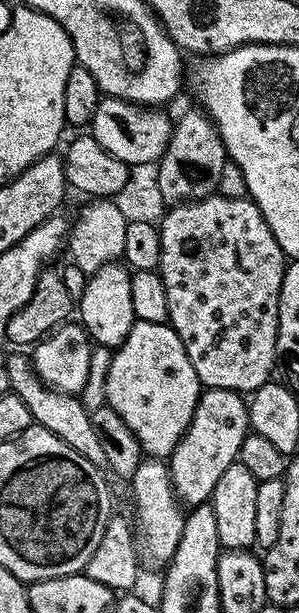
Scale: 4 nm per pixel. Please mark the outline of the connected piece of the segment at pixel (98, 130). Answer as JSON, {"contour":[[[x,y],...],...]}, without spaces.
{"contour":[[[104,95],[91,119],[89,135],[102,148],[109,150],[113,158],[121,158],[121,162],[128,166],[157,162],[169,146],[173,127],[172,117],[167,117],[163,111],[159,106],[131,104],[128,100],[116,96]]]}

